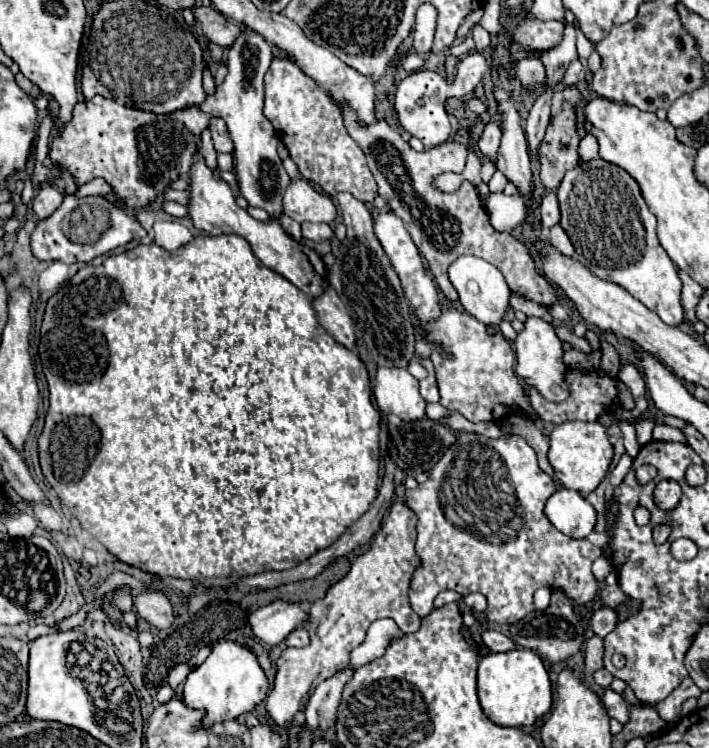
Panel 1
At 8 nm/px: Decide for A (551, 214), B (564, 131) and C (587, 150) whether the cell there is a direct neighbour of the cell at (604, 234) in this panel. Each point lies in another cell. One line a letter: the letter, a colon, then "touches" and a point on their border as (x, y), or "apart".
A: touches (559, 206)
B: touches (566, 173)
C: touches (590, 159)

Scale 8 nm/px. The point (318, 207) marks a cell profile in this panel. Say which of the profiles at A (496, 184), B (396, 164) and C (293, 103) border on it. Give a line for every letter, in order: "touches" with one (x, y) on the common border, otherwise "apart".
A: apart
B: apart
C: touches (316, 187)

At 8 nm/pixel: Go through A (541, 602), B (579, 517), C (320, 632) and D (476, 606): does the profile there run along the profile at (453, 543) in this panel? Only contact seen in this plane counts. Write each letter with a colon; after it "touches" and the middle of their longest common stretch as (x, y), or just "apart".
A: touches (535, 591)
B: touches (553, 524)
C: touches (415, 553)
D: touches (483, 595)

